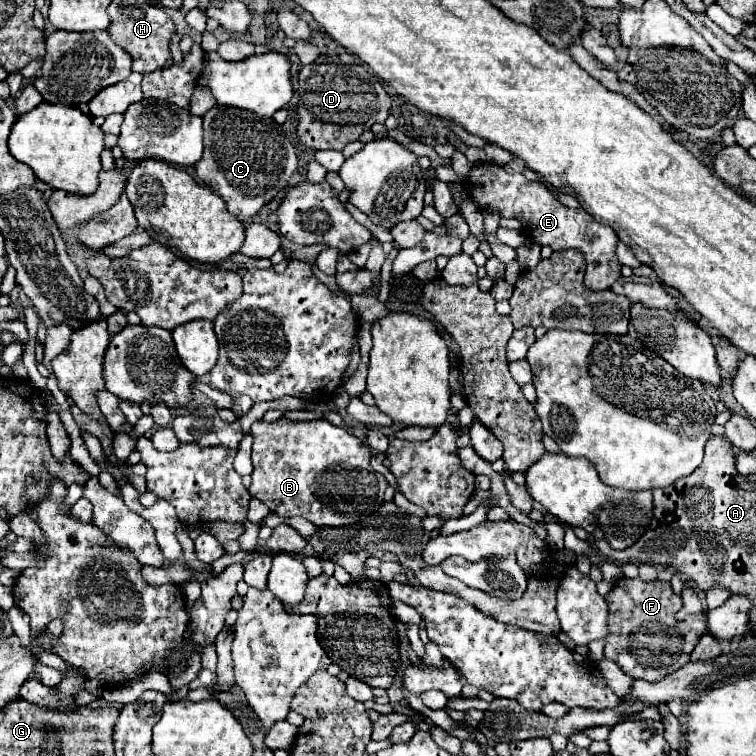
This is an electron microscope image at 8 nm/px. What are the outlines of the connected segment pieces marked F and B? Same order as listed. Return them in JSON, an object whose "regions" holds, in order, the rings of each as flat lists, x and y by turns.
{"regions":[[[621,578,605,596,609,604,609,638,605,658,619,664,631,678,657,682,689,662,691,650,697,646,705,630,705,614,677,620,675,614,683,602,673,594,669,582,643,582,641,578]],[[279,418,277,422,255,422,251,426,253,434,253,482,249,494,259,498,277,516,291,518,303,516,319,526,353,526,361,518,371,516,381,504,387,490,387,480,383,474,371,468,371,448,363,444,355,434,341,426,333,426,327,420,305,420,295,422]]]}

